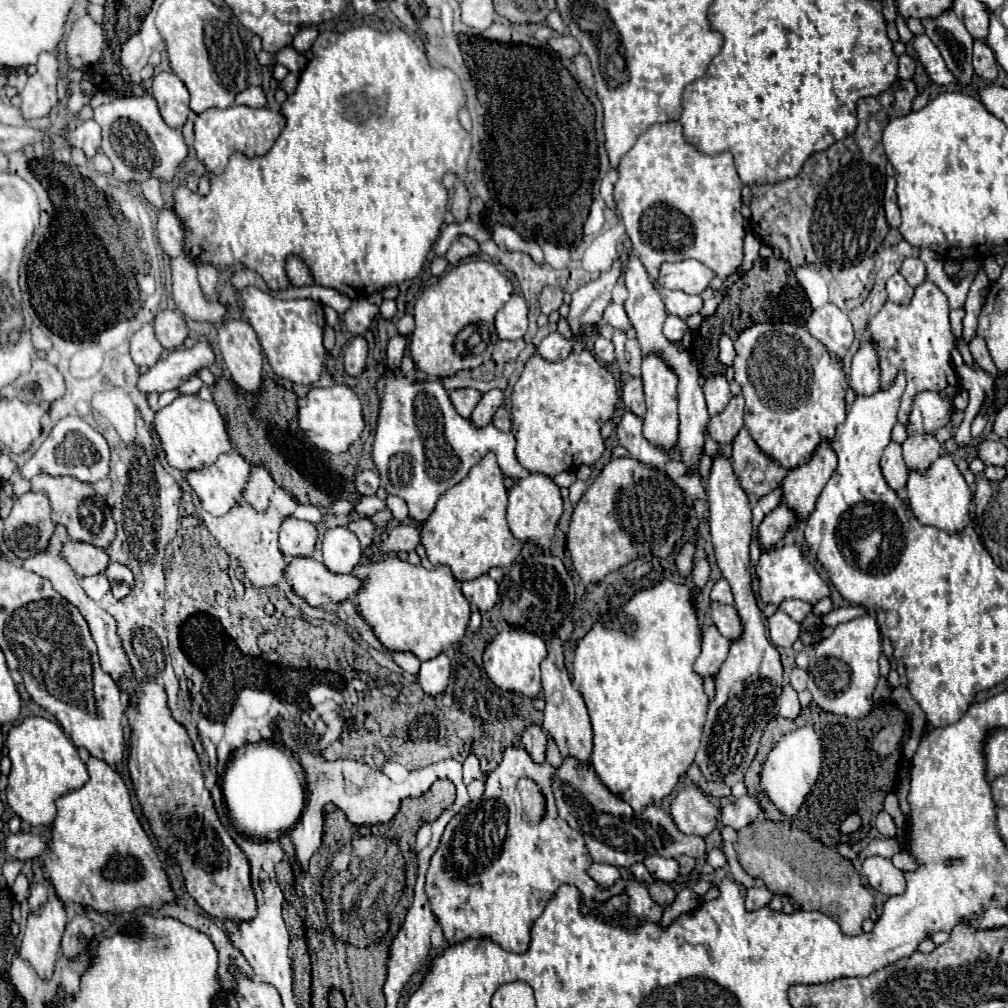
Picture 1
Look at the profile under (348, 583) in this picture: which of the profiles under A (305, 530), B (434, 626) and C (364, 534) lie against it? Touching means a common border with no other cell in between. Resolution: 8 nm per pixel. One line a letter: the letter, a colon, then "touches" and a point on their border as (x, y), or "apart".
A: touches (300, 556)
B: touches (361, 580)
C: apart

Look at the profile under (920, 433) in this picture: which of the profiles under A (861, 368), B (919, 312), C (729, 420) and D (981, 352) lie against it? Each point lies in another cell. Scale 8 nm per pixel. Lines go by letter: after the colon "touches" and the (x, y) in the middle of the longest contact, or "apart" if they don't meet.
A: apart
B: touches (924, 390)
C: apart
D: apart

